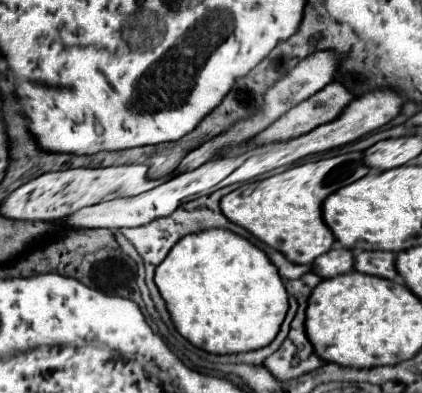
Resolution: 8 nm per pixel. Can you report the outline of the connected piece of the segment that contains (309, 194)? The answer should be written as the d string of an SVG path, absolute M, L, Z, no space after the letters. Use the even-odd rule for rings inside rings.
M348 152L334 158L294 166L282 174L244 184L222 198L224 216L250 230L268 246L280 250L294 264L312 264L320 254L328 252L336 242L332 230L322 218L322 202L338 188L364 178L370 168L364 164L364 152Z

